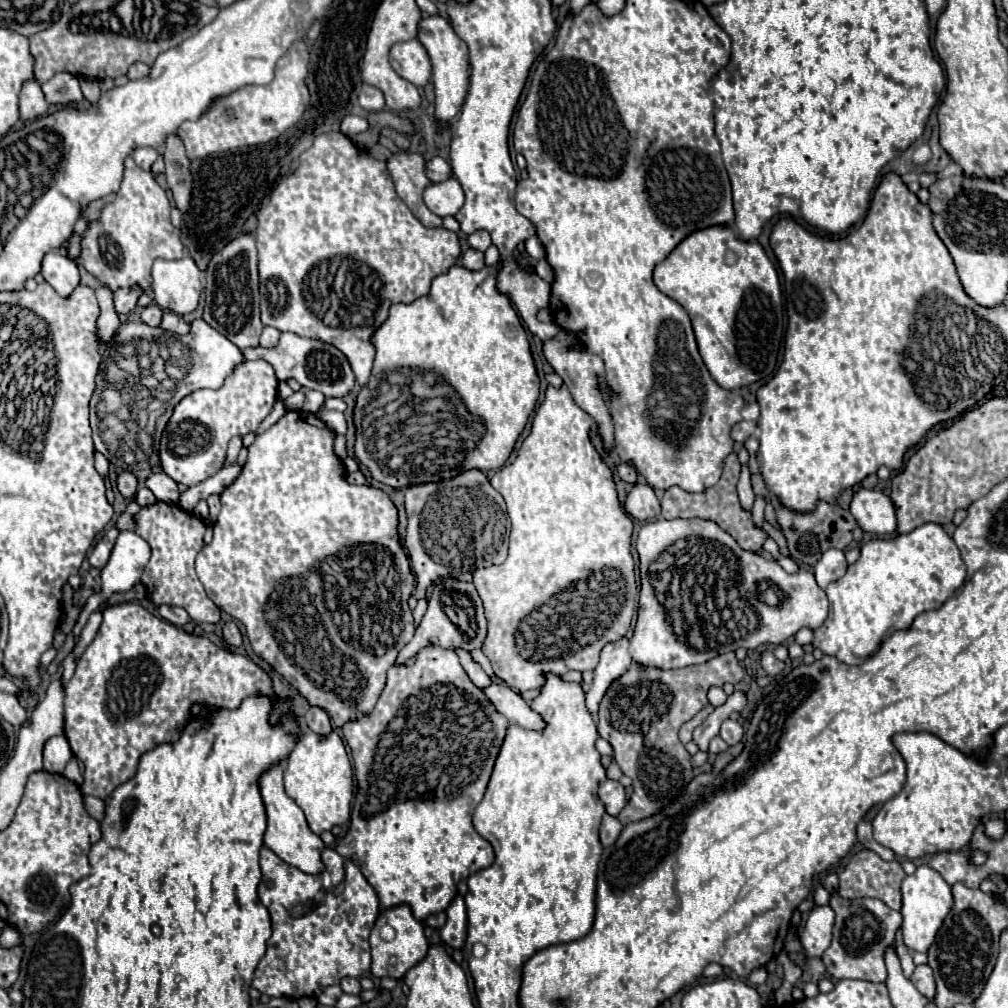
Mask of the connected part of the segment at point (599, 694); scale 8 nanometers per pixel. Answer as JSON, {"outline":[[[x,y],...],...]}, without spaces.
{"outline":[[[622,637],[618,641],[612,641],[602,649],[600,663],[594,669],[594,683],[592,683],[590,691],[586,693],[586,707],[590,709],[594,719],[596,719],[596,713],[598,713],[598,703],[604,697],[608,685],[614,679],[618,679],[622,673],[626,673],[630,663],[632,663],[632,659],[630,659],[626,637]]]}

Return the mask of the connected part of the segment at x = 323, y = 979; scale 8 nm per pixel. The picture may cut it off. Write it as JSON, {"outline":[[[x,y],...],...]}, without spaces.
{"outline":[[[262,847],[260,851],[262,883],[258,887],[258,897],[272,917],[272,937],[268,941],[266,955],[260,959],[252,977],[252,987],[256,987],[260,993],[292,999],[318,997],[326,987],[338,985],[342,977],[360,977],[370,969],[370,945],[366,937],[370,935],[380,913],[378,895],[350,859],[340,857],[330,847],[326,847],[326,855],[322,857],[326,863],[324,873],[308,875],[284,863],[268,847]]]}

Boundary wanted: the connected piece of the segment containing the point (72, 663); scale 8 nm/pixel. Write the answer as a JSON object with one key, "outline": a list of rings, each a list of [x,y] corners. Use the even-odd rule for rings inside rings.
{"outline":[[[70,653],[70,655],[64,659],[64,663],[62,663],[62,679],[64,679],[64,683],[72,679],[74,669],[76,669],[76,661],[78,661],[78,659],[76,659],[74,653]]]}

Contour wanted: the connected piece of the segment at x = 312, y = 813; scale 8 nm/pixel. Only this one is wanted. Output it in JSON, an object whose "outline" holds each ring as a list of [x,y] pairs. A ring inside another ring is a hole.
{"outline":[[[312,731],[302,733],[286,761],[284,787],[286,793],[304,811],[308,827],[316,835],[320,835],[322,831],[332,831],[332,827],[336,825],[348,823],[354,789],[354,771],[340,735],[336,731],[332,731],[326,737],[320,737]]]}

